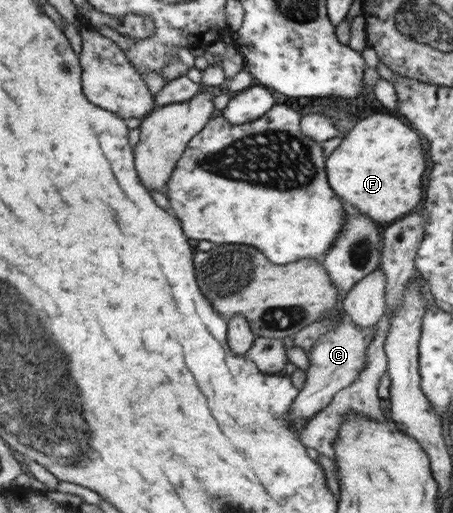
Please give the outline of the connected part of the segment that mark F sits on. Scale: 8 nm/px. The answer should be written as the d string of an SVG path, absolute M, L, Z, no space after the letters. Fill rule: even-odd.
M376 113L360 119L352 131L348 131L348 139L342 139L328 157L332 191L358 211L364 211L364 215L370 215L374 222L382 224L400 219L418 205L422 199L424 169L422 143L416 131L390 114Z

